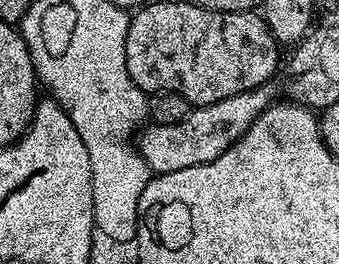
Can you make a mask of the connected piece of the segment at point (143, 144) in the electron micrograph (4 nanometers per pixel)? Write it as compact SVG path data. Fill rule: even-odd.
M271 82L250 89L246 93L234 93L226 101L192 109L184 120L176 124L148 125L139 132L138 150L146 161L149 172L165 175L178 169L190 169L190 165L211 164L226 149L230 149L254 125L256 118L273 103L278 95Z

